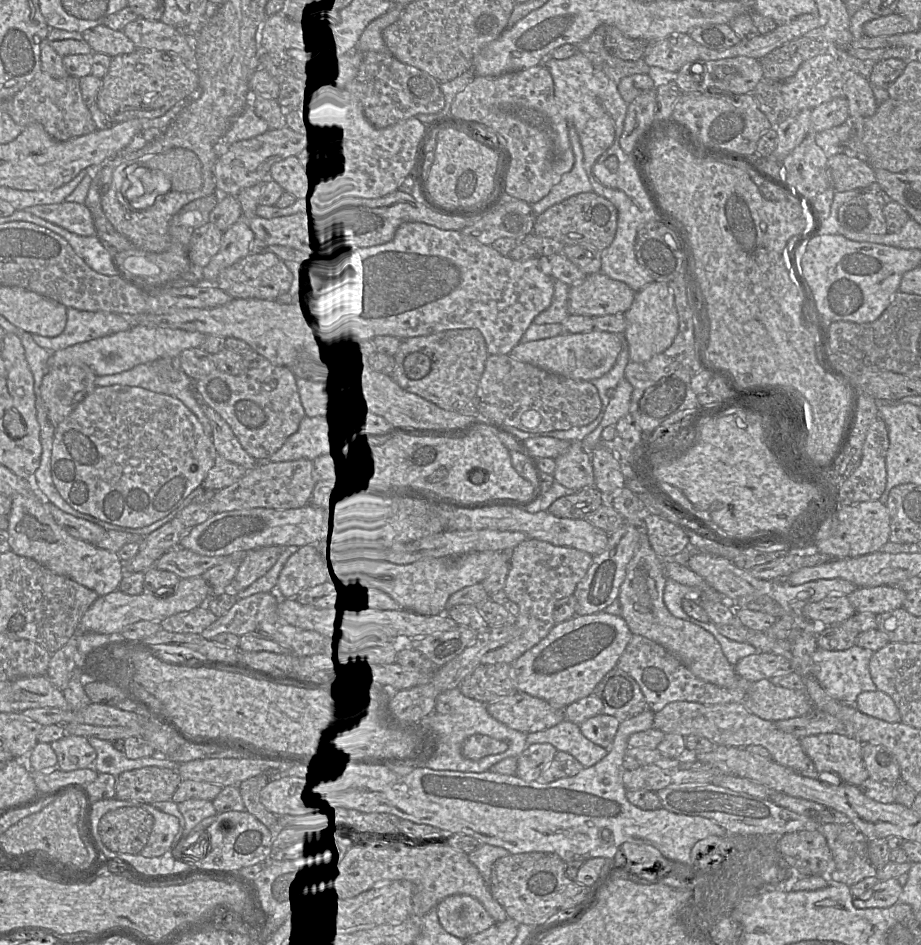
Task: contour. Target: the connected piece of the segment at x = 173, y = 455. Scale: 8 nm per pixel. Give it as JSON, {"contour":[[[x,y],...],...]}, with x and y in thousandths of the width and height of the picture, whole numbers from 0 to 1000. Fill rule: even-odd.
{"contour":[[[122,407],[104,410],[60,454],[56,469],[55,502],[58,511],[66,526],[81,540],[107,550],[138,559],[154,559],[178,548],[192,539],[201,527],[219,513],[231,494],[237,479],[230,462],[225,460],[212,438],[194,422],[168,416],[153,410]]]}

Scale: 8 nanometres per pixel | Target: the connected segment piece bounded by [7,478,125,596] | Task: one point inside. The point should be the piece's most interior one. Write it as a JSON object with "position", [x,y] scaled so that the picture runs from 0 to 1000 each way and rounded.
{"position":[36,564]}

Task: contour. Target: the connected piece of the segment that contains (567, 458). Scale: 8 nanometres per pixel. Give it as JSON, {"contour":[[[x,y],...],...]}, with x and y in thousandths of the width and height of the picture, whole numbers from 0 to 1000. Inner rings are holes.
{"contour":[[[620,468],[617,477],[603,486],[604,496],[602,499],[603,508],[615,516],[631,519],[635,515],[642,515],[646,512],[645,497],[642,490],[642,483],[636,478],[631,468]]]}

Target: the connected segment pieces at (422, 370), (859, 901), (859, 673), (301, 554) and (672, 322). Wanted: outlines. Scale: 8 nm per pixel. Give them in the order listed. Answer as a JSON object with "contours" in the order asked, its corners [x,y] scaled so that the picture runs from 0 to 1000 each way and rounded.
{"contours":[[[[493,348],[493,349],[484,349],[477,352],[471,352],[463,356],[453,356],[443,358],[440,360],[435,360],[432,370],[426,379],[422,380],[422,394],[421,394],[421,401],[434,412],[448,416],[451,418],[456,419],[457,421],[469,425],[470,428],[474,429],[476,431],[485,434],[496,436],[502,439],[514,439],[519,440],[519,410],[521,405],[521,401],[524,397],[527,390],[527,384],[530,379],[531,375],[529,371],[529,366],[526,360],[523,352],[518,348]]],[[[973,929],[953,932],[944,942],[926,951],[931,962],[964,961],[975,954],[979,938]]],[[[931,683],[911,689],[888,686],[881,695],[881,714],[886,717],[898,735],[913,744],[928,746],[934,733],[953,730],[944,709],[948,692],[947,688]]],[[[345,575],[325,579],[312,593],[301,614],[304,633],[320,633],[327,625],[358,613],[360,592]]],[[[710,297],[692,309],[685,325],[678,331],[678,337],[683,382],[701,383],[726,368],[736,352],[737,337],[725,299]]]]}

